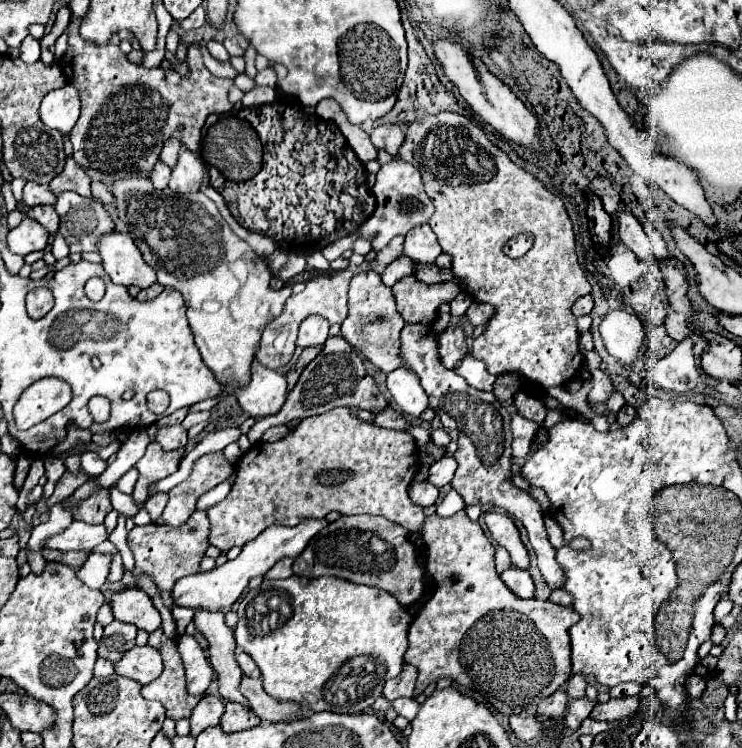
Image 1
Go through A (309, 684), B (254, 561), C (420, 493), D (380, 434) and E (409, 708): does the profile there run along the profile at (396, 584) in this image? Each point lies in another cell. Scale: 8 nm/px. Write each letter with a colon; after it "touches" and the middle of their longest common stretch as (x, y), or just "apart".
A: touches (353, 582)
B: touches (311, 539)
C: apart
D: touches (381, 516)
E: apart

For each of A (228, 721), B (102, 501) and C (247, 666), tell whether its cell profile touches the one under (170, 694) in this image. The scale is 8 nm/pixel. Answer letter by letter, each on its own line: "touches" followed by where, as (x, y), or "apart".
A: apart
B: apart
C: apart

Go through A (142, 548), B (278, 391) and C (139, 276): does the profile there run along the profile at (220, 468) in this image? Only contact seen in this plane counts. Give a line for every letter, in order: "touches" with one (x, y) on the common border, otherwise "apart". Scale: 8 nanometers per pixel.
A: touches (180, 524)
B: apart
C: apart

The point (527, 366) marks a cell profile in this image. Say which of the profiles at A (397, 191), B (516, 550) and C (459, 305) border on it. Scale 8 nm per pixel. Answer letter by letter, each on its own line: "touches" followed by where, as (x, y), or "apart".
A: touches (422, 183)
B: apart
C: touches (467, 294)

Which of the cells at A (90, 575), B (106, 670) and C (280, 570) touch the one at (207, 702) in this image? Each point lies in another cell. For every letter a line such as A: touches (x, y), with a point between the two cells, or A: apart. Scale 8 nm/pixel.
A: apart
B: apart
C: apart

